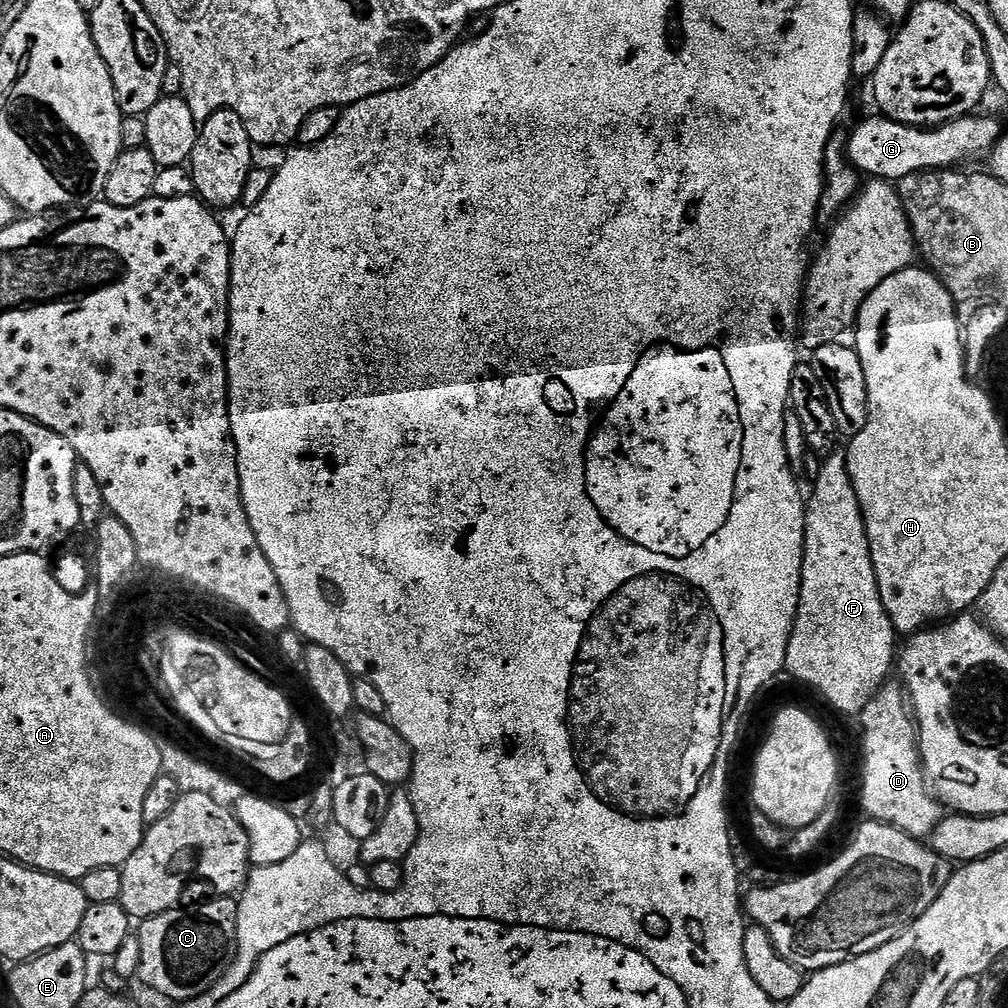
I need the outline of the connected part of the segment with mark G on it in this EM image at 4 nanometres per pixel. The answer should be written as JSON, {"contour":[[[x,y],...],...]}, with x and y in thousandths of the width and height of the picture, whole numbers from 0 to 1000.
{"contour":[[[868,113],[857,119],[845,132],[839,135],[841,160],[850,172],[861,177],[891,181],[908,171],[944,169],[956,165],[967,155],[983,152],[992,139],[994,124],[973,113],[961,113],[953,119],[934,123],[932,127],[902,127],[883,119],[876,113]]]}

